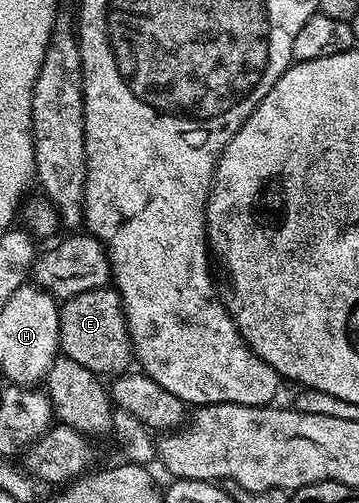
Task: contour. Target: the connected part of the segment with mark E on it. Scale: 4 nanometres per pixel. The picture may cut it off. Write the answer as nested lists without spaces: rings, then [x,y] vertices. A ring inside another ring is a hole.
[[[113,288],[93,289],[66,299],[59,307],[59,348],[94,374],[124,373],[132,365],[133,351],[119,293]]]

